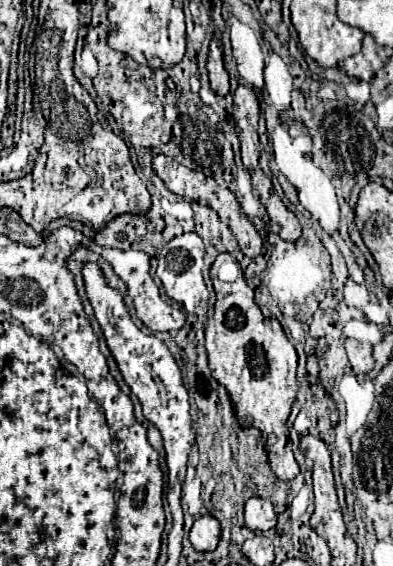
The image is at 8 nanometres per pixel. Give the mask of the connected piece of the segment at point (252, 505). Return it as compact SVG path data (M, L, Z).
M253 496L245 502L245 526L255 532L267 532L277 524L277 514L269 500Z

